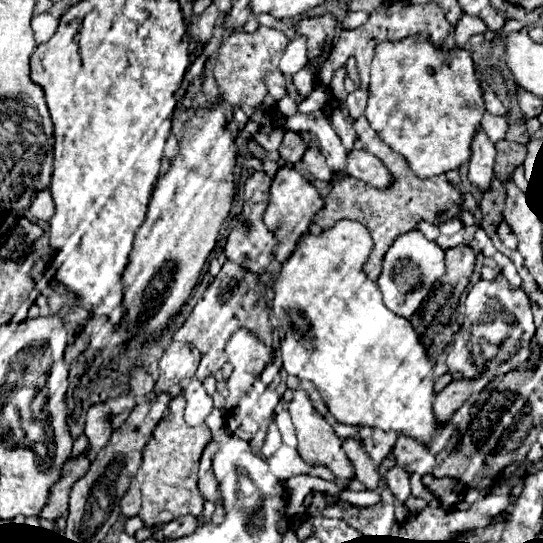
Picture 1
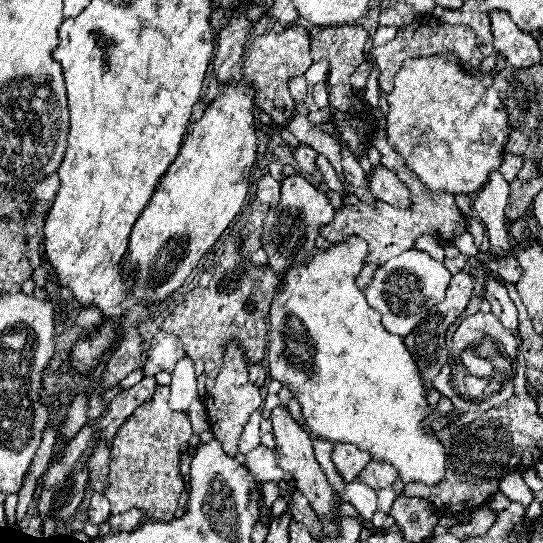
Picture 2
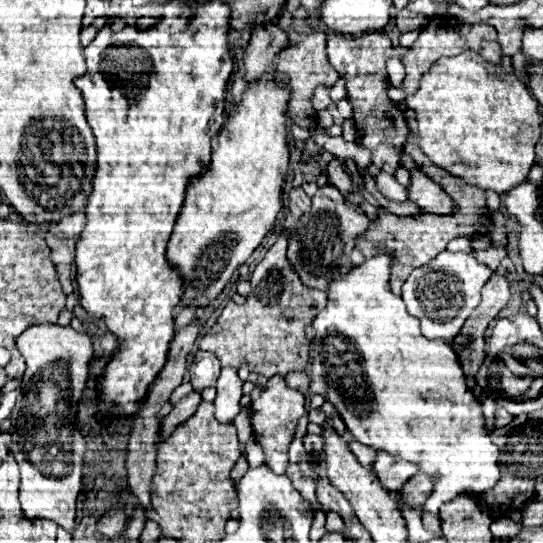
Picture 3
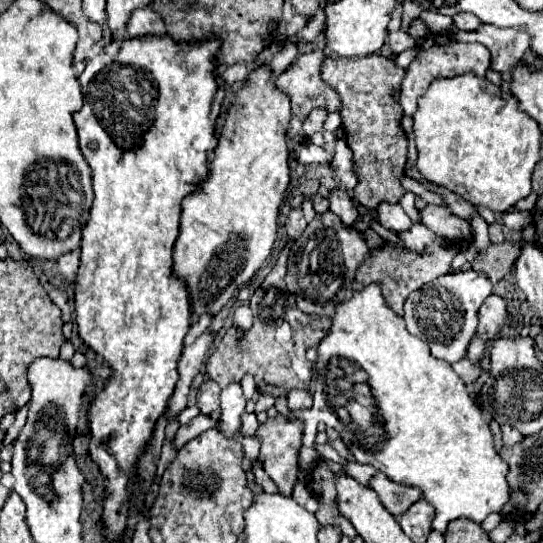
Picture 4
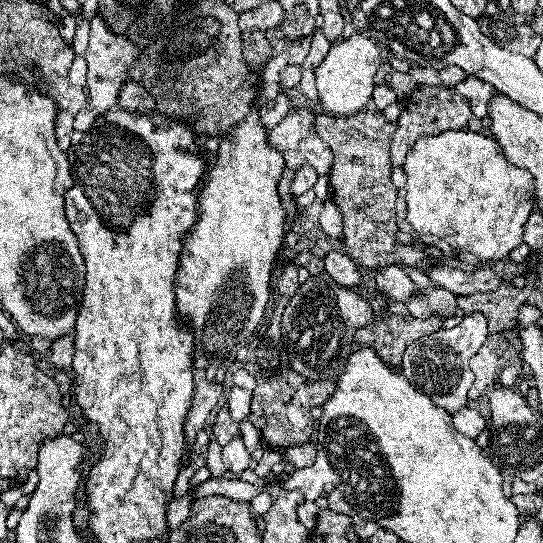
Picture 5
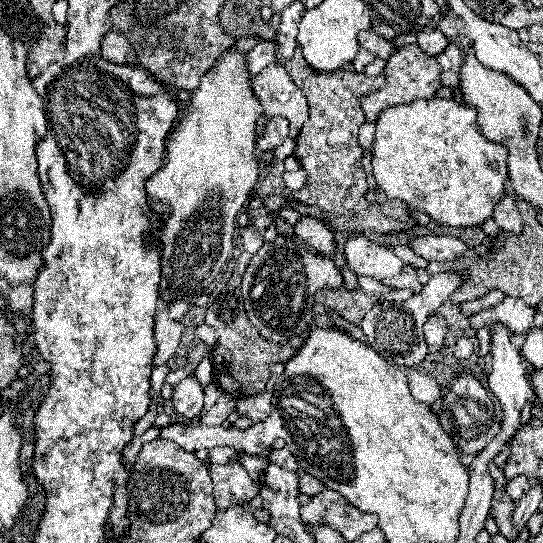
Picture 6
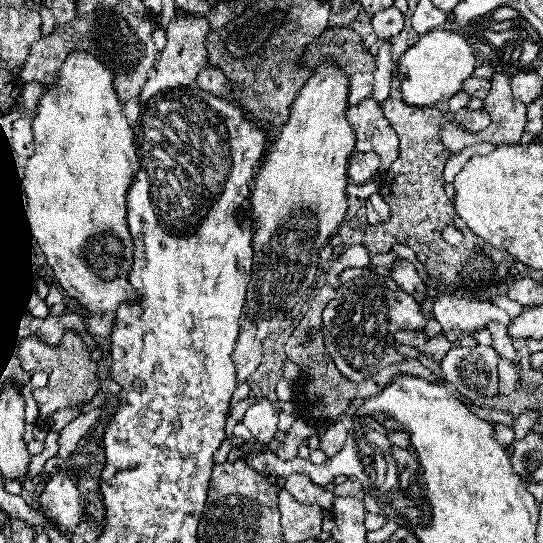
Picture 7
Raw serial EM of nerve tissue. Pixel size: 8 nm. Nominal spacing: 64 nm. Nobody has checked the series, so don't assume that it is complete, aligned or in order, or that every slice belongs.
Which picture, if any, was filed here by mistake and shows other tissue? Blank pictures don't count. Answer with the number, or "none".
none

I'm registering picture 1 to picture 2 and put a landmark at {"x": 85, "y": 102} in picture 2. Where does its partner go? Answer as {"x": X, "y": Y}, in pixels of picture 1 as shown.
{"x": 66, "y": 124}

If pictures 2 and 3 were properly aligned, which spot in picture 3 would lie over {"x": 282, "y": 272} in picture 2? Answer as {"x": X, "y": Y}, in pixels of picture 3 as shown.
{"x": 318, "y": 283}

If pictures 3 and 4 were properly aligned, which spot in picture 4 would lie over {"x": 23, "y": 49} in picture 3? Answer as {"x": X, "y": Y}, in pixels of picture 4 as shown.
{"x": 19, "y": 80}

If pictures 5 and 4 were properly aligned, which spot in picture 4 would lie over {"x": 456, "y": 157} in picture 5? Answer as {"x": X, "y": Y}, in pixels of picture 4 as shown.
{"x": 467, "y": 105}

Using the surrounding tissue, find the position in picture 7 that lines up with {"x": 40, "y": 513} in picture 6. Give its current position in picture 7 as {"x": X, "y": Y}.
{"x": 109, "y": 536}

